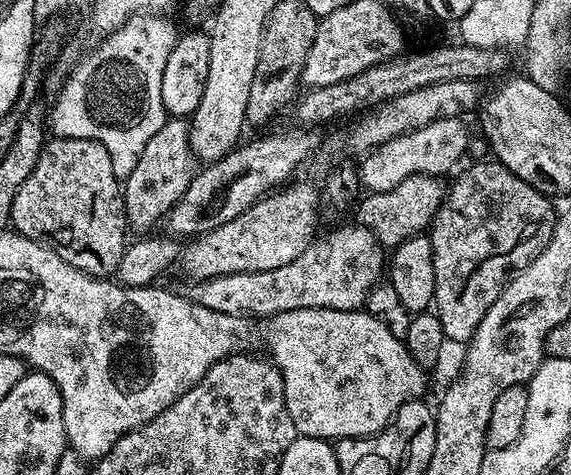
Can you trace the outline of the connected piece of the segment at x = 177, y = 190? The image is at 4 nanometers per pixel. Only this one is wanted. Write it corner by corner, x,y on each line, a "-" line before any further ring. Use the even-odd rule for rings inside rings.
169,118
145,142
145,150
141,150
141,158
137,158
137,166
122,181
123,209
127,211
127,223
136,233
143,234
155,223
162,221
167,211
174,206
177,198
185,194
196,167
196,157
191,154
191,129
183,118

